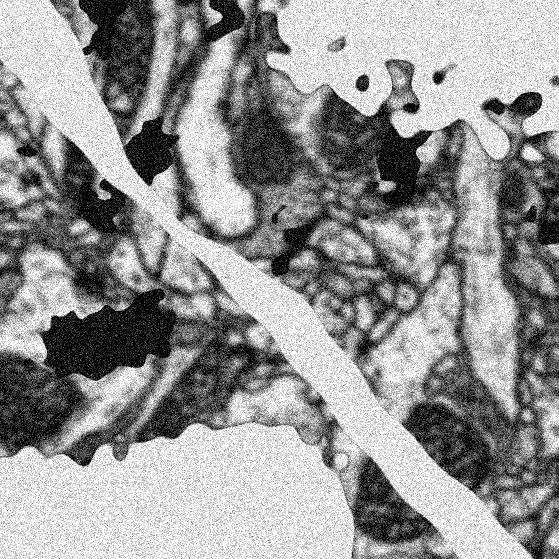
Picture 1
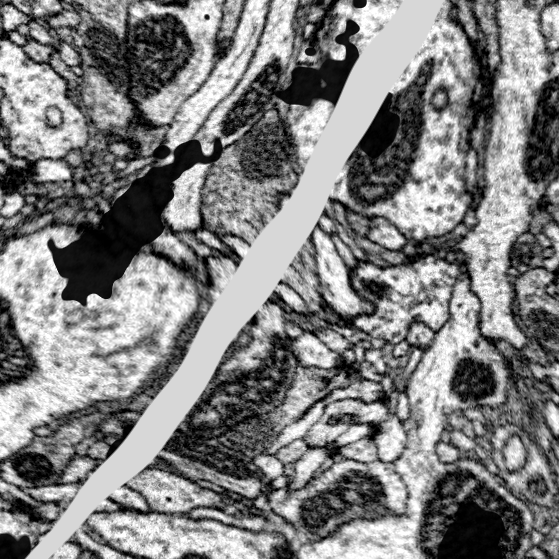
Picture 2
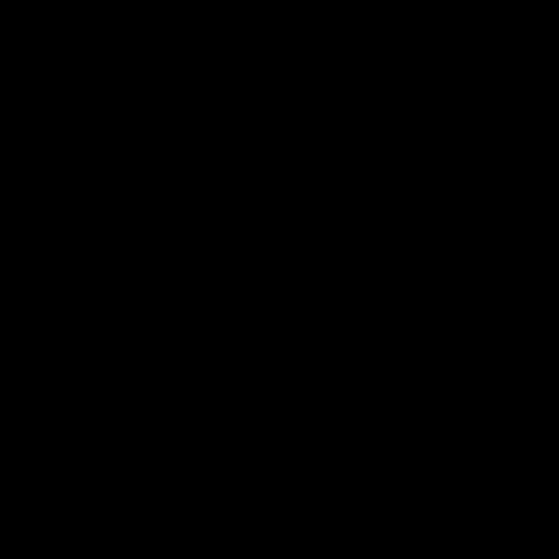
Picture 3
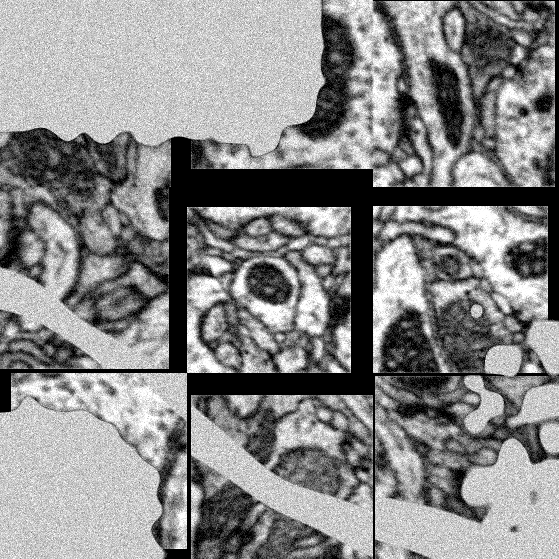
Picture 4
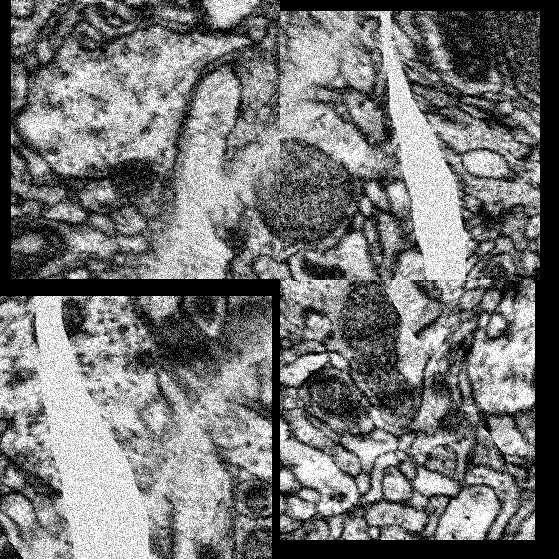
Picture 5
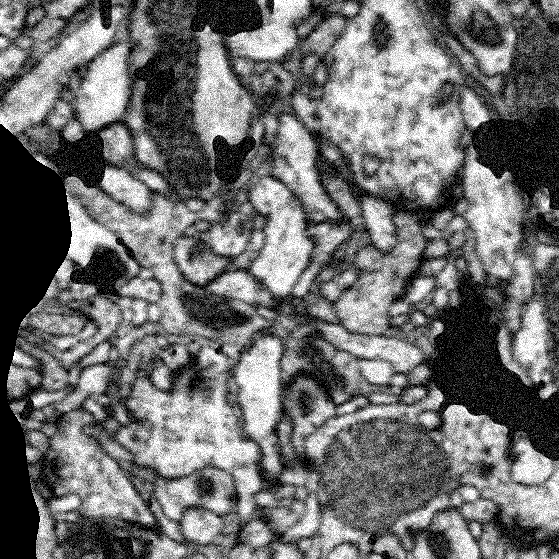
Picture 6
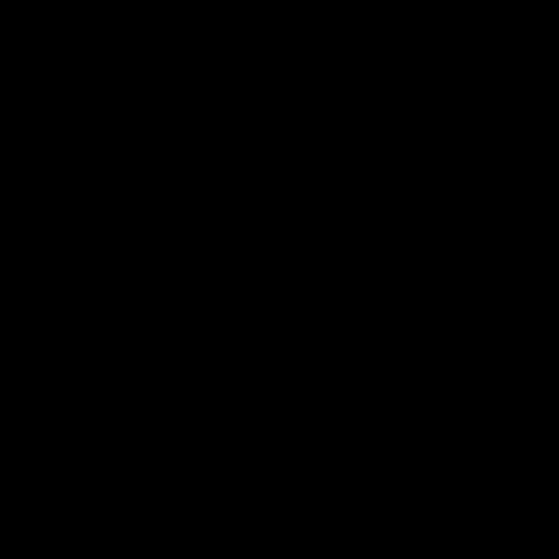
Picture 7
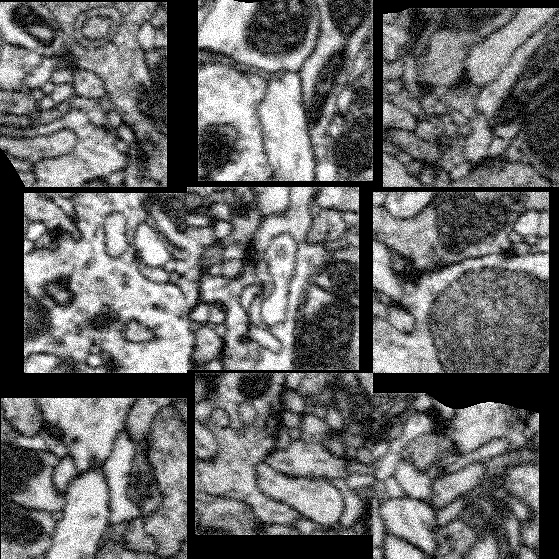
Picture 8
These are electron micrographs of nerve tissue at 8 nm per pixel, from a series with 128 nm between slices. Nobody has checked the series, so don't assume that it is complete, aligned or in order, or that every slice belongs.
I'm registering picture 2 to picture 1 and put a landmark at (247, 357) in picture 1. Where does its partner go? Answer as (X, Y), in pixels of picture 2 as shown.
(318, 381)

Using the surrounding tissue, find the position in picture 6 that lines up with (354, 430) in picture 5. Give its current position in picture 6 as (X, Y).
(139, 200)

